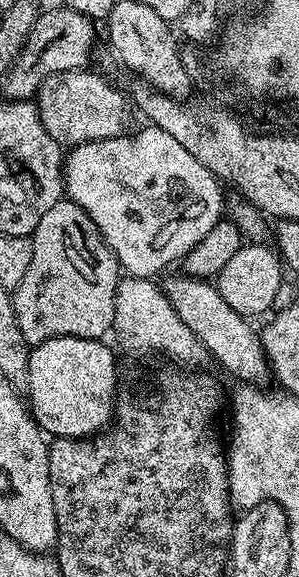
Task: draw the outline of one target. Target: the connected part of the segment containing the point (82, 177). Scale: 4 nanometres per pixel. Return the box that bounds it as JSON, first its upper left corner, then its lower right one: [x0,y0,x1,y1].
[63,124,225,279]

